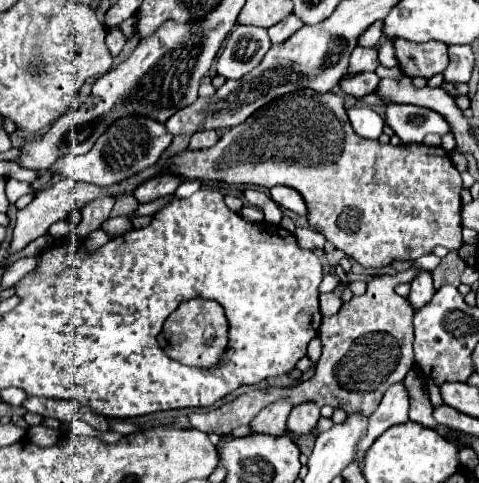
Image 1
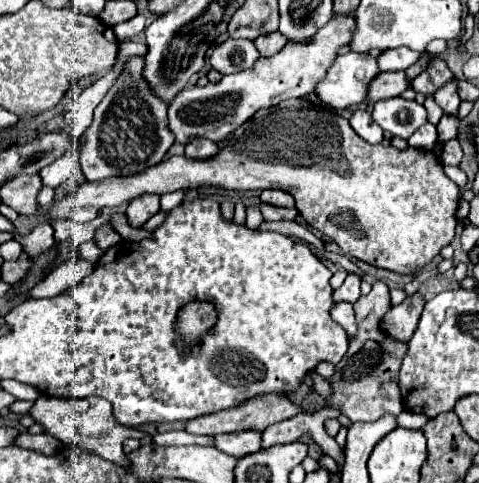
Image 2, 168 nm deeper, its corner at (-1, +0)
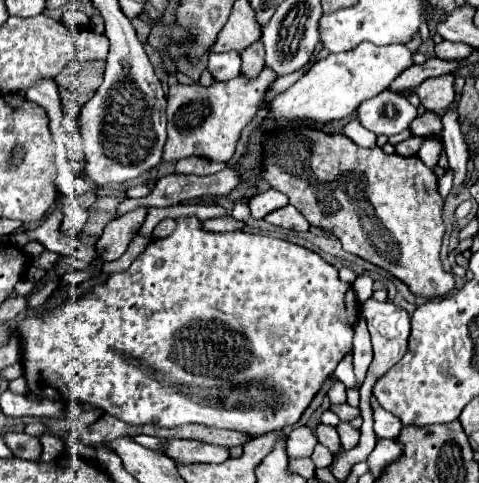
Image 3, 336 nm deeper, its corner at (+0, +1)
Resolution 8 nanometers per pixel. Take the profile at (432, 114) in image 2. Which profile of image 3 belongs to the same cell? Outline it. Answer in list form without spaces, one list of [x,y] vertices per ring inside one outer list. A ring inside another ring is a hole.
[[[426,111],[423,115],[418,116],[410,125],[410,130],[415,136],[425,136],[431,132],[440,132],[442,123],[440,118],[432,111]]]

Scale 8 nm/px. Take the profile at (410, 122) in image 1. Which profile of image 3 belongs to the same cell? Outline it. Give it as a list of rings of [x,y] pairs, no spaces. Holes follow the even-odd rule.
[[[390,90],[380,92],[380,96],[366,100],[358,108],[358,120],[374,134],[386,136],[394,136],[410,128],[416,116],[416,108],[402,94]]]

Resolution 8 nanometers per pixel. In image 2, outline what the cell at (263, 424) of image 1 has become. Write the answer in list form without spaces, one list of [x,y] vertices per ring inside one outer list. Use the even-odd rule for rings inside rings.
[[[241,431],[241,433],[227,433],[227,435],[213,435],[213,447],[231,455],[231,457],[245,457],[255,453],[261,445],[259,431]]]

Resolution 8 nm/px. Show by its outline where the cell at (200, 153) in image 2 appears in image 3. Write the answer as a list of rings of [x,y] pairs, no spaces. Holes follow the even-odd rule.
[[[188,156],[184,160],[178,160],[178,164],[176,164],[178,174],[200,174],[200,176],[214,174],[214,172],[218,172],[222,168],[226,168],[226,164],[208,160],[204,156]]]

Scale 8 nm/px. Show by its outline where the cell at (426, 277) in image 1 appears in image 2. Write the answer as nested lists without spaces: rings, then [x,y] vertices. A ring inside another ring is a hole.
[[[415,293],[415,295],[407,297],[401,305],[391,307],[391,311],[385,313],[385,319],[381,321],[383,333],[395,341],[409,343],[409,339],[413,337],[413,333],[417,329],[423,305],[425,305],[425,301],[421,299],[421,295]]]

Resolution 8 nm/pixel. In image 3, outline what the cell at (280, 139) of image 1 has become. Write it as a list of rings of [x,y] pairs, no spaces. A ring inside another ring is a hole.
[[[298,122],[266,132],[262,154],[260,178],[284,192],[290,204],[296,206],[312,226],[334,234],[346,252],[384,268],[394,278],[406,282],[414,294],[442,296],[454,288],[454,276],[444,272],[440,262],[440,246],[446,234],[442,220],[444,198],[438,192],[436,174],[426,168],[418,156],[388,156],[378,146],[360,148],[344,134],[328,134]]]

